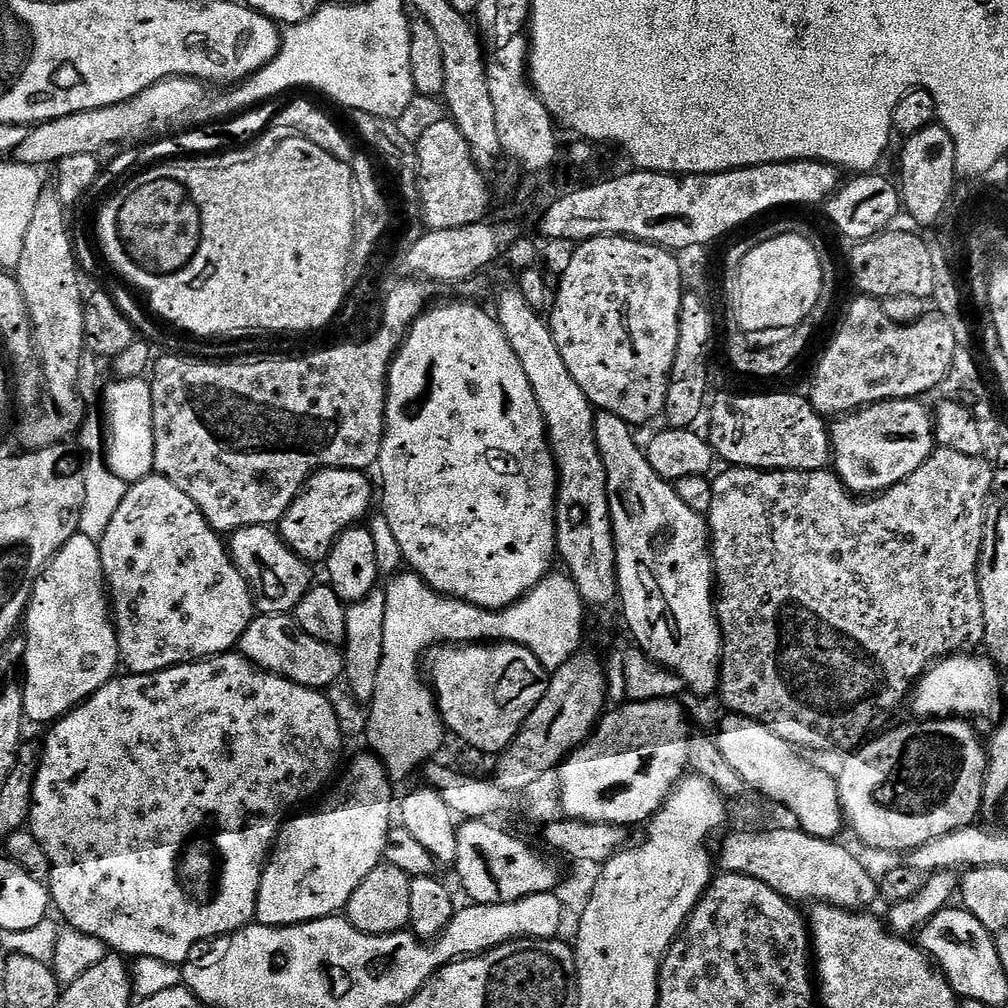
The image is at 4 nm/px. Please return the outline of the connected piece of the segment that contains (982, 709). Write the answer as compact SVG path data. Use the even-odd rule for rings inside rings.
M953 654L941 658L920 677L910 700L917 717L988 716L991 712L1001 711L1001 669L987 655L964 655L968 654Z

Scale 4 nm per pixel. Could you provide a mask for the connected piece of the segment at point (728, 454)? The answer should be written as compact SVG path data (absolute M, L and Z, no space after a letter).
M724 392L710 404L714 452L728 466L738 468L797 468L800 472L827 469L832 456L830 428L812 407L811 399L792 392L768 392L765 396L739 396Z

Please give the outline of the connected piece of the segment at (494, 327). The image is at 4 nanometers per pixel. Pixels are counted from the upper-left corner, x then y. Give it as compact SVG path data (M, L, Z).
M464 302L464 303L468 303L468 304L444 304L444 305L442 305L442 306L441 306L441 308L432 308L432 309L430 309L430 310L429 310L429 312L428 312L428 309L427 309L427 310L424 310L424 311L421 311L421 313L420 313L420 315L419 315L419 316L417 316L417 317L416 317L416 319L415 319L415 320L413 320L413 322L412 322L412 327L411 327L411 328L409 328L409 329L408 329L408 337L407 337L407 338L405 338L405 339L404 339L404 342L403 342L403 344L401 344L401 345L400 345L400 349L398 349L398 350L397 350L397 351L396 351L396 355L395 355L395 356L393 356L393 358L392 358L392 365L391 365L391 366L390 366L390 370L389 370L389 371L388 371L388 401L387 401L387 402L386 402L386 414L385 414L385 415L384 415L384 441L383 441L383 442L382 442L382 450L381 450L381 451L380 451L380 459L379 459L379 461L378 461L378 469L379 469L379 468L380 468L380 484L381 484L381 486L382 486L382 487L384 487L384 508L382 508L382 515L383 515L383 516L384 516L384 517L385 517L385 518L386 518L386 520L387 520L387 521L388 521L388 522L389 522L389 524L390 524L390 529L392 529L392 530L393 530L393 532L394 532L394 537L395 537L395 540L396 540L396 541L397 541L397 542L398 542L398 545L399 545L399 546L401 546L401 550L402 550L402 554L403 554L403 555L404 555L404 561L403 561L403 563L404 563L404 564L405 564L405 565L407 565L407 567L408 567L408 568L409 568L409 569L411 569L411 571L413 571L413 572L415 572L415 573L416 573L416 575L418 575L418 576L420 576L420 577L421 577L421 578L423 578L423 580L425 580L425 582L427 582L427 583L428 583L428 585L430 585L430 586L431 586L431 587L432 587L432 589L433 589L433 590L434 590L434 591L436 591L436 592L438 592L438 593L441 593L441 594L443 594L443 595L445 595L445 596L451 596L451 597L452 597L452 599L453 599L453 600L465 600L465 601L466 601L466 602L470 602L470 603L471 603L471 604L473 604L473 605L474 605L474 606L478 606L478 607L479 607L479 608L494 608L494 609L498 609L498 608L509 608L509 606L510 606L510 605L511 605L511 604L516 604L516 603L517 603L517 602L519 602L519 601L520 601L520 599L521 599L521 598L522 598L522 597L524 597L524 596L525 596L525 594L527 594L527 593L528 593L528 592L529 592L529 590L531 590L531 589L532 589L532 588L536 588L536 587L537 587L537 586L538 586L538 582L542 582L542 581L543 581L543 580L544 580L544 577L545 577L545 576L547 576L547 575L549 575L549 573L551 573L551 572L552 572L552 571L553 571L553 568L552 568L552 559L553 559L553 560L554 560L554 561L555 561L555 560L556 560L556 559L557 559L557 556L558 556L558 551L557 551L557 549L556 549L556 489L557 489L557 487L558 487L558 477L557 477L557 474L556 474L556 459L554 459L554 458L553 458L553 457L552 457L552 445L551 445L551 444L549 444L549 442L548 442L548 427L546 427L546 425L544 425L544 415L543 415L543 414L542 414L542 410L541 410L541 409L540 409L540 406L539 406L539 404L538 404L538 398L537 398L537 397L536 397L536 394L535 394L535 392L534 392L534 390L533 390L533 389L532 389L532 386L531 386L531 382L530 382L530 378L528 378L528 377L527 377L527 376L526 376L526 370L524 370L524 369L523 369L523 368L522 368L522 362L521 362L521 361L520 361L520 356L519 356L519 355L518 355L518 354L516 354L516 353L515 353L515 352L514 352L514 350L513 350L513 349L512 349L512 346L511 346L511 344L510 344L510 342L509 342L509 341L508 341L508 339L507 339L507 338L506 338L506 334L505 334L505 333L504 333L504 332L503 332L503 331L502 331L502 330L501 330L501 328L500 328L500 321L499 321L499 320L497 320L497 319L496 319L496 317L495 317L495 315L493 315L493 313L492 313L492 312L491 312L491 311L488 311L488 312L483 312L483 310L482 310L482 309L480 309L480 308L475 308L475 306L474 306L474 305L472 305L472 304L475 304L475 303L472 303L472 302Z

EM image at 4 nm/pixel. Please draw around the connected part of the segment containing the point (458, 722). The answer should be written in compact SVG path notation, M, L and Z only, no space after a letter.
M507 642L437 646L431 649L426 672L430 677L430 687L436 697L436 706L440 710L440 718L444 722L445 729L451 735L453 732L458 739L465 740L470 747L493 754L499 754L512 745L512 739L516 737L528 715L536 709L538 702L542 702L550 679L549 669L544 668L542 662L538 662L538 658L530 649L523 648L521 644Z

